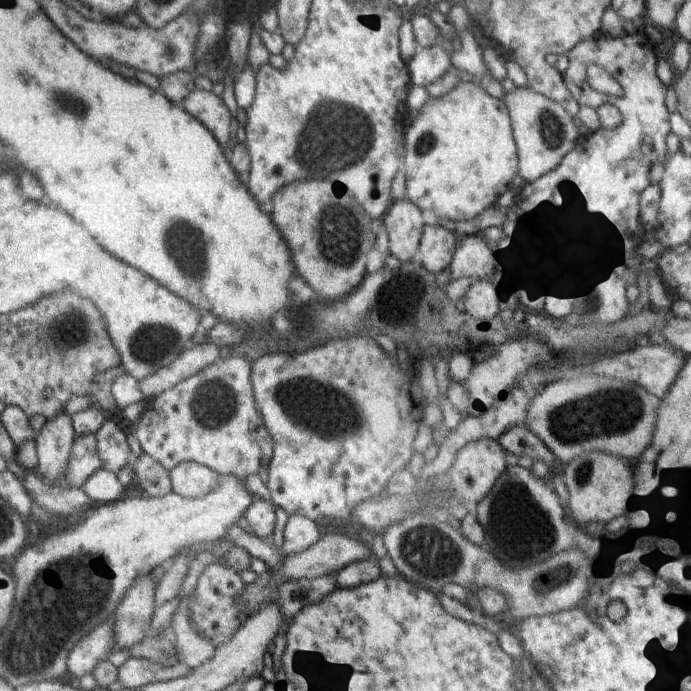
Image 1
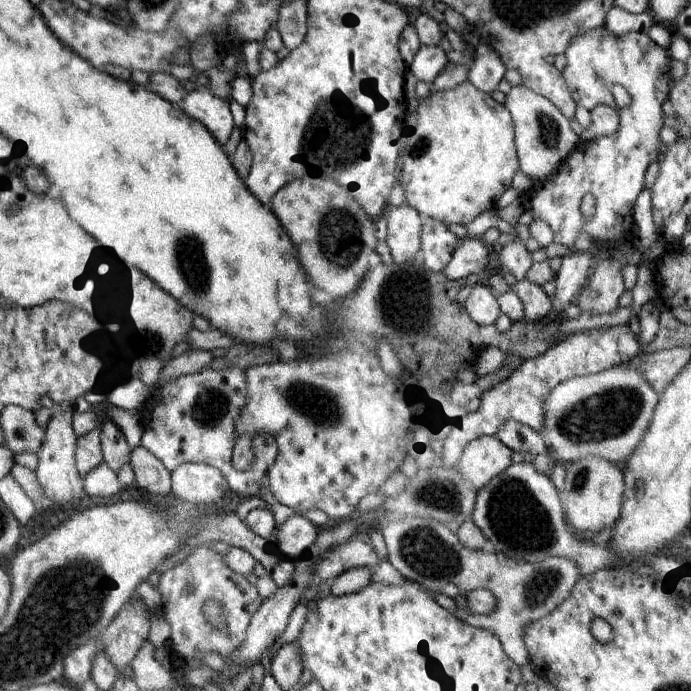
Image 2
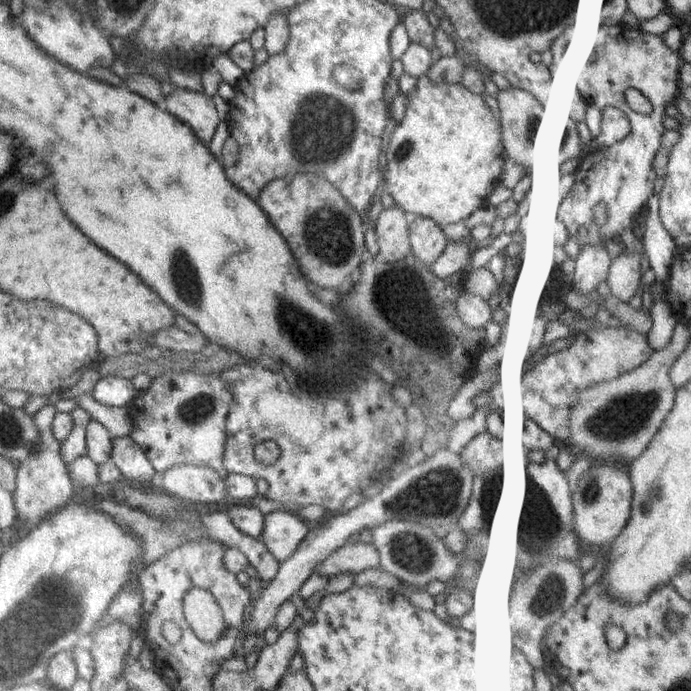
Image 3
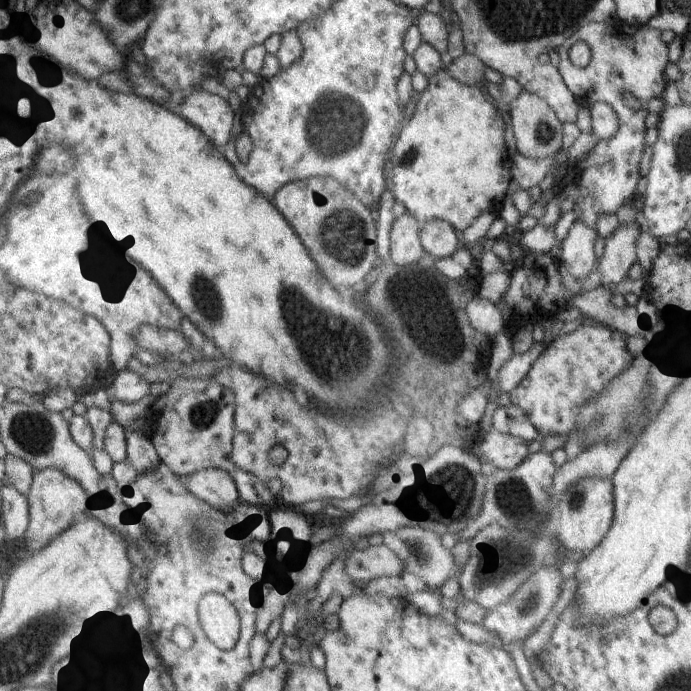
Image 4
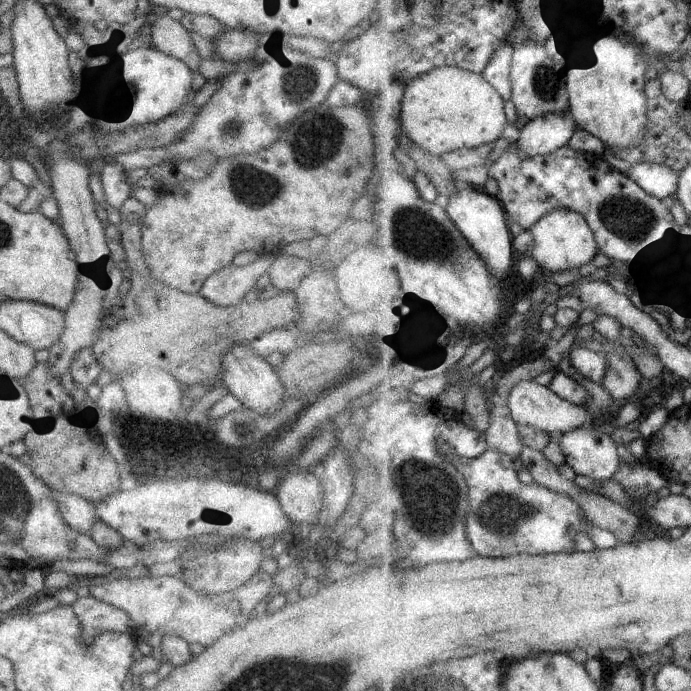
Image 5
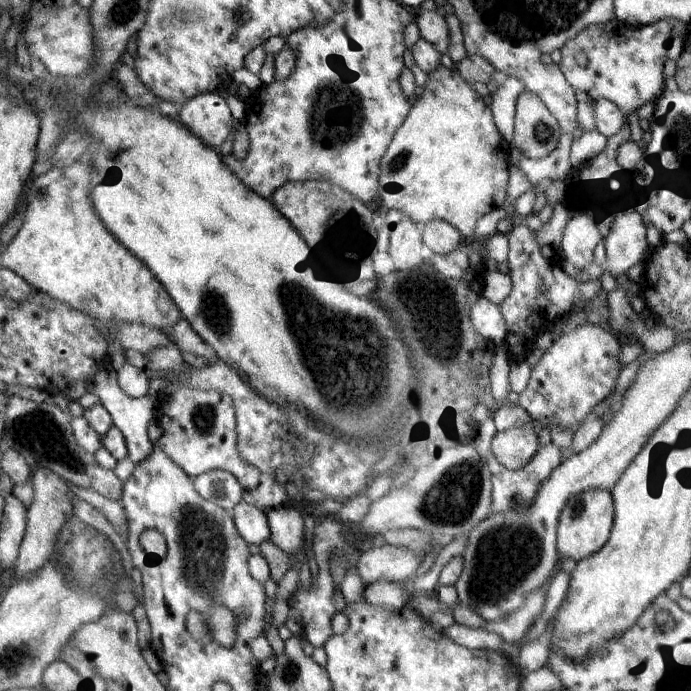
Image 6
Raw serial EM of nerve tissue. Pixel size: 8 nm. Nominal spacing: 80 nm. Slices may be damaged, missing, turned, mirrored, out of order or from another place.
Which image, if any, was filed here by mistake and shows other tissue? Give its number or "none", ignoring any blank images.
5

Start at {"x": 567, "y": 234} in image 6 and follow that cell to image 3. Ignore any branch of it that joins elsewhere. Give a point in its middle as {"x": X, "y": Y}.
{"x": 593, "y": 263}

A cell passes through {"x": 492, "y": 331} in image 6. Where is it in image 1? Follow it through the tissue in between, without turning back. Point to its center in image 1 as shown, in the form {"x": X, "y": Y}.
{"x": 481, "y": 303}

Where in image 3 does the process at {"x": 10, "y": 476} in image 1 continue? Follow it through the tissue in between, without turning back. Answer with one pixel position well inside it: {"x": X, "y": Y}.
{"x": 1, "y": 504}

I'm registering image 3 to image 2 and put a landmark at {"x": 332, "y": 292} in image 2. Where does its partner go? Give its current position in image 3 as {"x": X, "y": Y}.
{"x": 322, "y": 290}

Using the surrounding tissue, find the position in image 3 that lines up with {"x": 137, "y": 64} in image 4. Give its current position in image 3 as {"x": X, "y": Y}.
{"x": 121, "y": 61}

